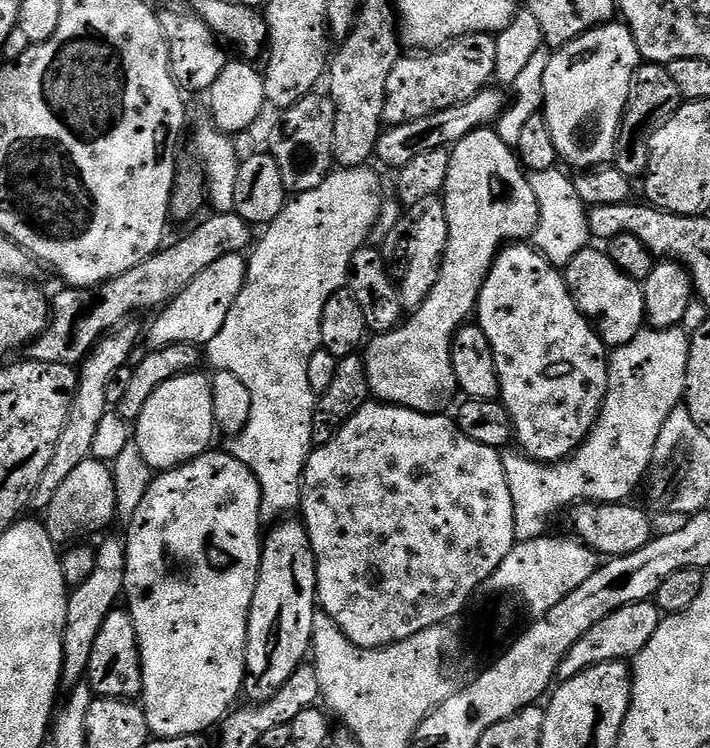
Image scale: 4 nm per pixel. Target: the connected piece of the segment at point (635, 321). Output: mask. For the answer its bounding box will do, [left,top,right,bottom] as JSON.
[562,246,645,350]

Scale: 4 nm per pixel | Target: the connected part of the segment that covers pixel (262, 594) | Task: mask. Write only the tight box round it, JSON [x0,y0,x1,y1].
[243,518,318,704]

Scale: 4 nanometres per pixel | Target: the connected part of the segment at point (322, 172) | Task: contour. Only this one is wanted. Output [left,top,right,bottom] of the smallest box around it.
[267,94,334,194]

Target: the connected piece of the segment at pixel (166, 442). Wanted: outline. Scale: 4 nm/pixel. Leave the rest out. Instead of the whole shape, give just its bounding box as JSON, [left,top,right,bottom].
[134,371,217,470]

